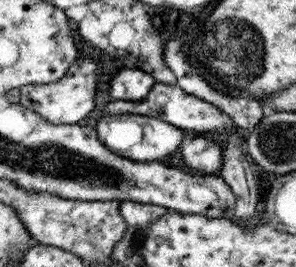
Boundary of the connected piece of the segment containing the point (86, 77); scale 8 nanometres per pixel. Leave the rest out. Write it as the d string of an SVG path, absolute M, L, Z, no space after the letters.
M88 58L76 59L67 69L65 75L57 81L45 85L21 85L19 101L24 108L30 109L54 125L71 125L85 119L95 107L95 89L99 83L100 69L95 61Z

